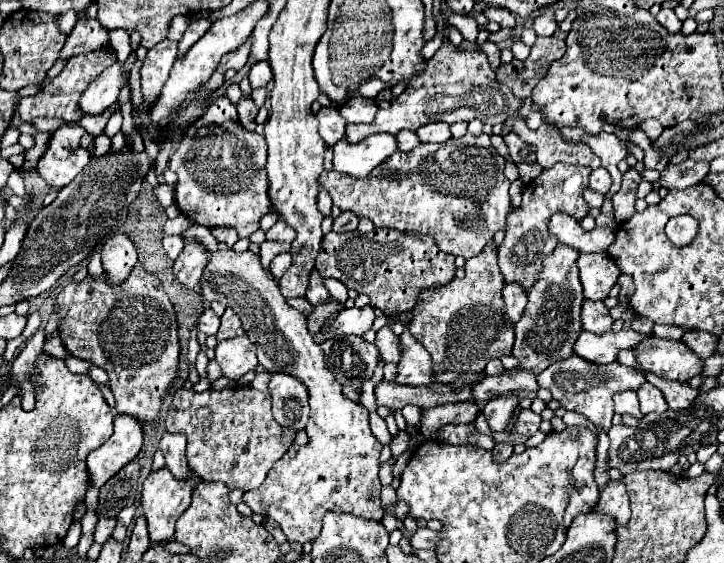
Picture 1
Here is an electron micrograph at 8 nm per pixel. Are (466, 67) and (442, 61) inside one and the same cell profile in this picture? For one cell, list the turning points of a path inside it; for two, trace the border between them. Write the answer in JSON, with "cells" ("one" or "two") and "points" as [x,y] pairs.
{"cells":"one","points":[[454,67]]}

